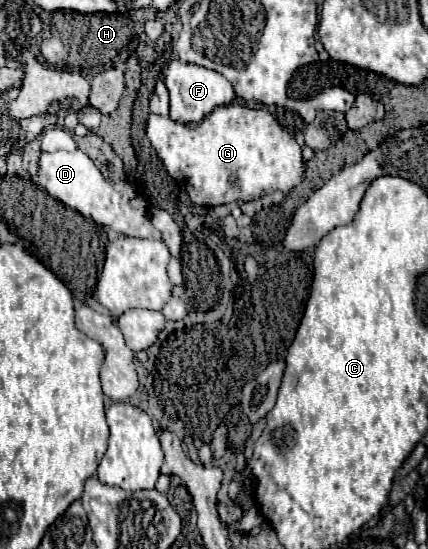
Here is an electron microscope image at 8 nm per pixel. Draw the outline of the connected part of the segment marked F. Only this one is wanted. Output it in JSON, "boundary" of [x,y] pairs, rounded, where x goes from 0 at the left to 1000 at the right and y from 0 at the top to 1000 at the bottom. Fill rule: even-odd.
{"boundary":[[[400,109],[386,128],[386,157],[400,171],[400,219],[423,226],[460,226],[507,193],[540,189],[549,182],[544,157],[512,131],[470,124],[456,117],[432,117],[423,109]]]}

